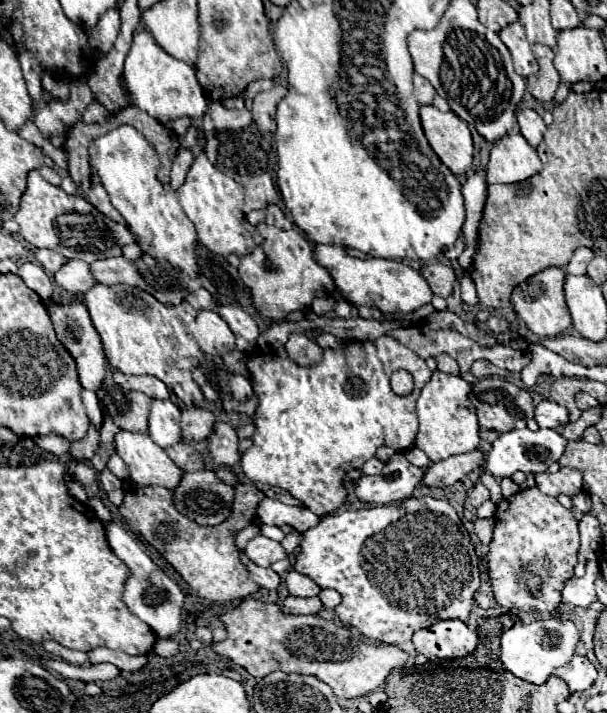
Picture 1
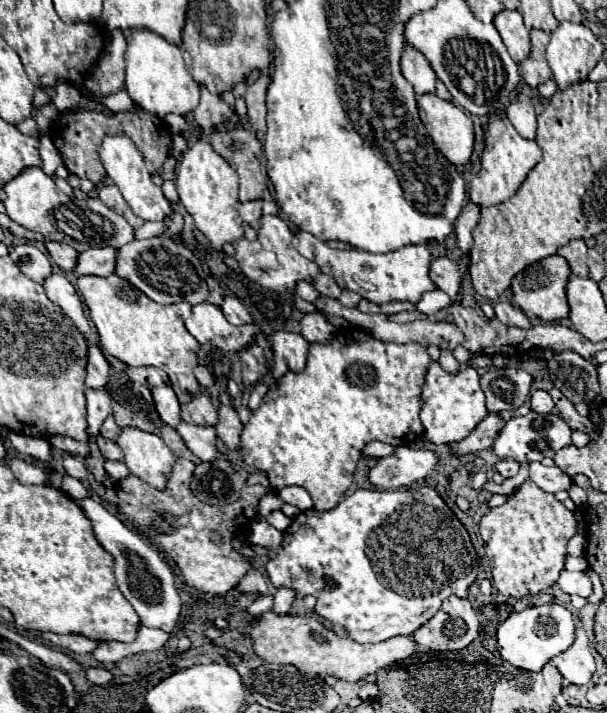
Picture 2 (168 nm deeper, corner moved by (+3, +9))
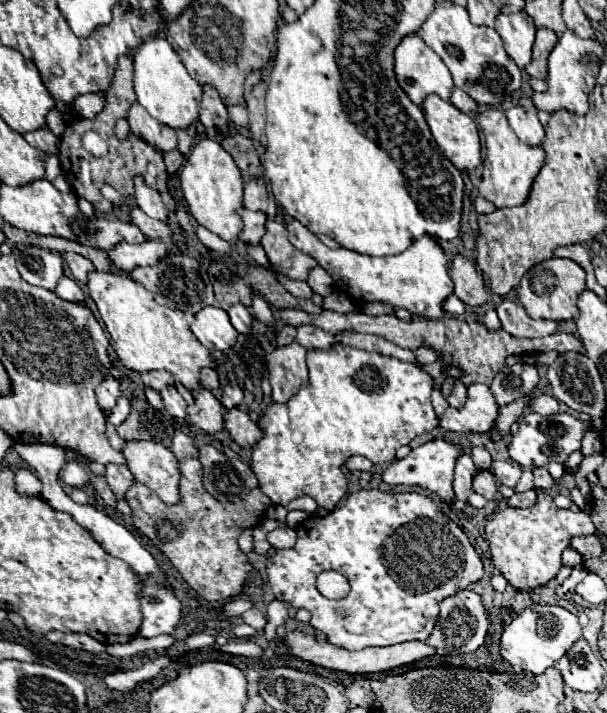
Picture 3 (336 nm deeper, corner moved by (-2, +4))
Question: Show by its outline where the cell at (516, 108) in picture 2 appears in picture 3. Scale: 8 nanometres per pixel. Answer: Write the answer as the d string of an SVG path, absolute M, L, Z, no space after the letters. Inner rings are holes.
M513 107L507 111L507 119L517 137L527 145L541 145L545 131L537 119L535 111L527 111L523 107Z

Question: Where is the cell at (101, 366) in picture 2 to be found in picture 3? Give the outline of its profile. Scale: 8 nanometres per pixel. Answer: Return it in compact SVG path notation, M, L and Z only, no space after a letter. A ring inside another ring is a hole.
M107 375L107 377L105 377L99 385L97 385L95 393L97 393L99 407L107 413L107 411L115 405L115 401L121 397L121 391L119 391L119 381L117 381L117 379L113 379L111 375Z

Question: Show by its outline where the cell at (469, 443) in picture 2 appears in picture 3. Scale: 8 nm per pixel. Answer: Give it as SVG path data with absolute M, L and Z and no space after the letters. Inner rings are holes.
M521 397L521 401L515 401L513 405L505 405L505 407L499 409L499 417L497 417L497 421L495 421L493 437L491 437L493 443L497 443L497 441L501 441L505 435L509 435L511 425L523 415L525 405L529 405L529 397Z

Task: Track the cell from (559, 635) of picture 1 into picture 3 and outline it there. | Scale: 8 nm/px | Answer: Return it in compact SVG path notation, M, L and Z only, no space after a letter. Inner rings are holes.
M539 605L539 609L529 607L503 629L501 655L505 661L511 663L515 671L529 671L533 675L541 675L557 659L561 659L579 639L581 639L581 625L571 611L557 605Z

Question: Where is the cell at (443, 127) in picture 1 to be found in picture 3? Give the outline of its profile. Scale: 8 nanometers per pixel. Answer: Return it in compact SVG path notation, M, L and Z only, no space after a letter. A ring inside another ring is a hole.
M429 95L423 103L423 113L425 119L429 123L429 129L433 133L433 139L437 141L439 149L443 151L443 155L461 171L469 171L475 169L481 163L481 155L479 155L479 131L475 121L465 115L463 111L459 111L455 105L451 105L449 101L443 101L437 95Z

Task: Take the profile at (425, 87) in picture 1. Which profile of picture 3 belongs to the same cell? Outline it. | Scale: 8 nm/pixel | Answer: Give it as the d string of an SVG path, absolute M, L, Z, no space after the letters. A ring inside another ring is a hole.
M409 35L401 41L401 45L397 45L397 49L395 49L395 77L415 105L421 105L423 99L431 93L435 93L447 101L451 95L451 89L453 89L453 79L451 79L449 69L445 67L441 57L421 41L419 35Z

